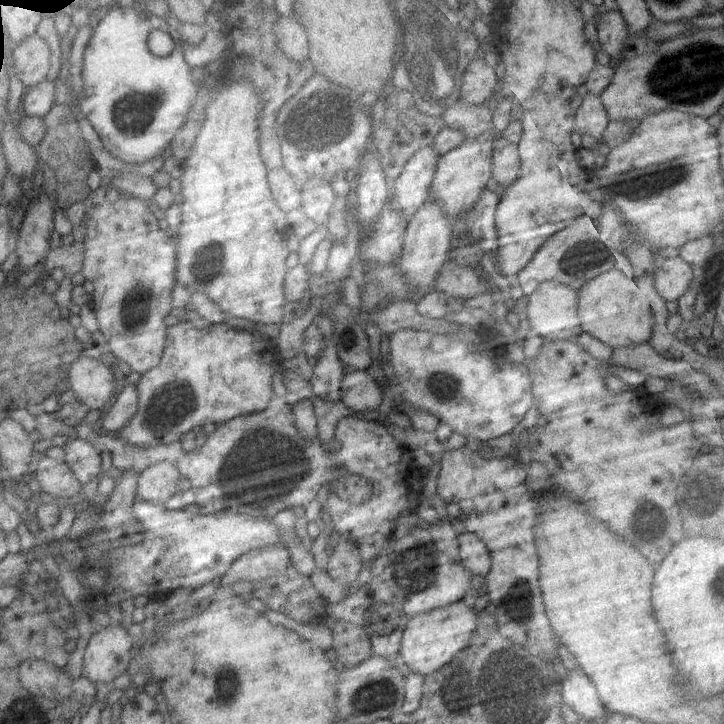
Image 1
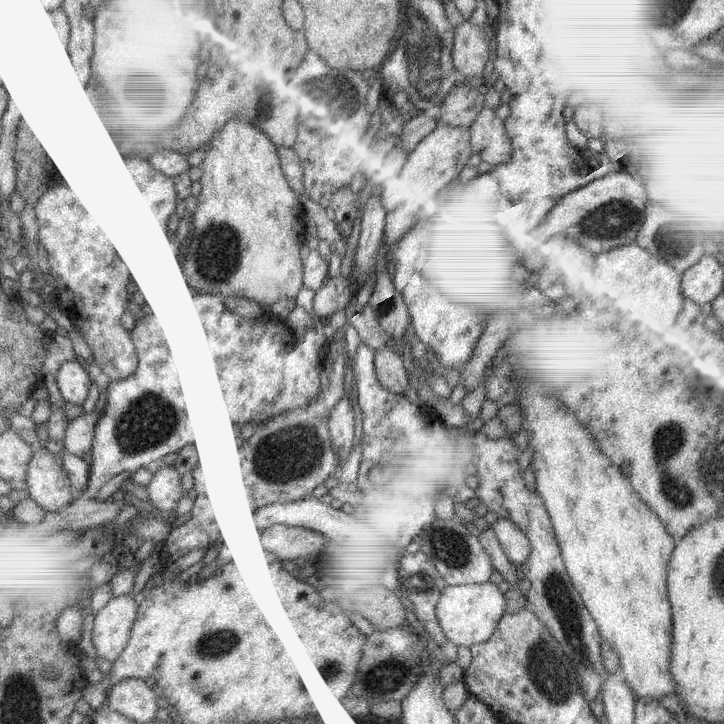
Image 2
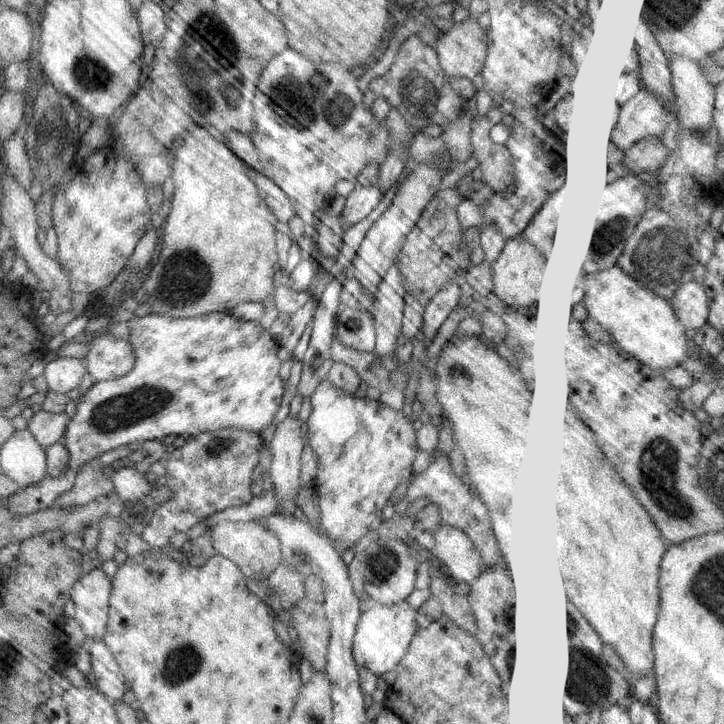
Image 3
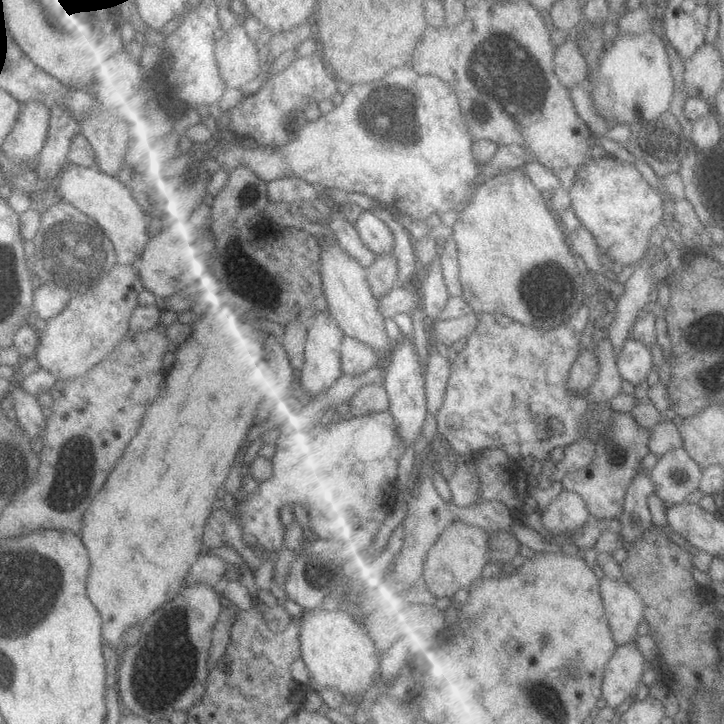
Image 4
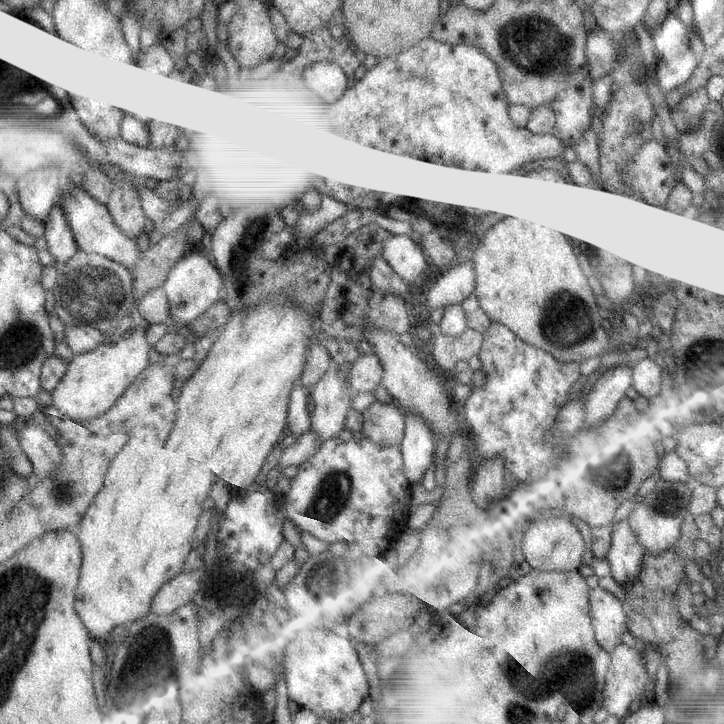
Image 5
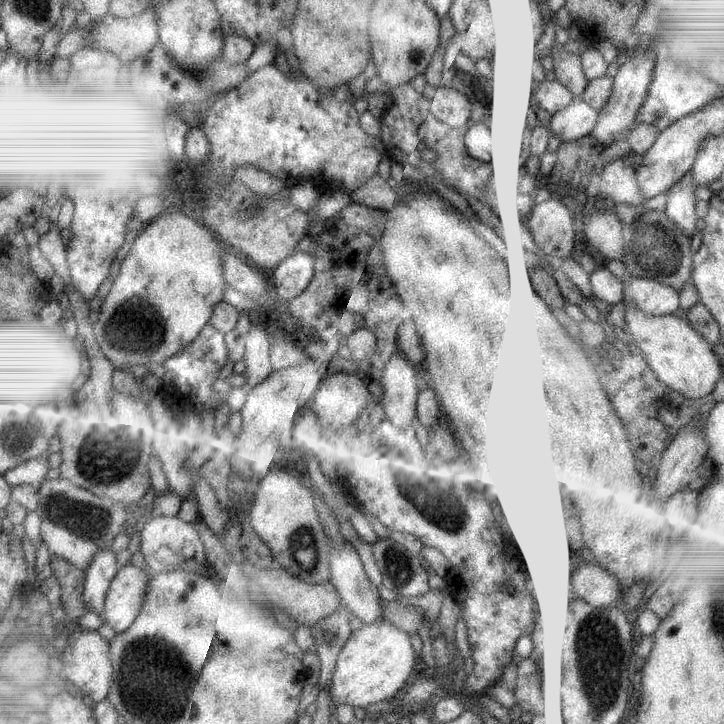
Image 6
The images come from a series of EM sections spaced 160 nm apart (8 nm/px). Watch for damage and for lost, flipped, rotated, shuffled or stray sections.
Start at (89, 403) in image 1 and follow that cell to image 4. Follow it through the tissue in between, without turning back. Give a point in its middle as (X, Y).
(634, 361)

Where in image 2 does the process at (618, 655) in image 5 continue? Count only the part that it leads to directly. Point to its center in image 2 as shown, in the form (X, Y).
(129, 696)

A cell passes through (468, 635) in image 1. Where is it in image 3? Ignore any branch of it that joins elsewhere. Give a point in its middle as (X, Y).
(382, 635)

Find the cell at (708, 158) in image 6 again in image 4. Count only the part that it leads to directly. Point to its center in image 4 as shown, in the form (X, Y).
(32, 129)

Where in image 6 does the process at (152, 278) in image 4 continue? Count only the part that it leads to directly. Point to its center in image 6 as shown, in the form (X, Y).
(552, 227)

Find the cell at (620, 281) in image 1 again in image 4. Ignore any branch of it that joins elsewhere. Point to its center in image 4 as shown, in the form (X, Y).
(73, 343)

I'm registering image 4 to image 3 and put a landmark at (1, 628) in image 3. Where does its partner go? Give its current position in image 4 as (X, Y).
(721, 647)

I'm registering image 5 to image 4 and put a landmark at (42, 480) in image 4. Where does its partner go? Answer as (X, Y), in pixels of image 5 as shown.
(34, 489)

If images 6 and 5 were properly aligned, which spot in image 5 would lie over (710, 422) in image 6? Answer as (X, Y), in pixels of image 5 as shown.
(33, 445)

